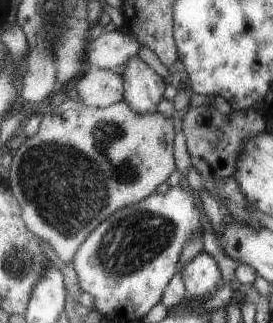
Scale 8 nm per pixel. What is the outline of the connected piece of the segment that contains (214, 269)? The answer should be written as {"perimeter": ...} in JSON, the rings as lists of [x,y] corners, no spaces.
{"perimeter":[[[203,250],[184,268],[183,280],[187,295],[201,298],[219,286],[219,282],[223,280],[223,272],[219,262]]]}

